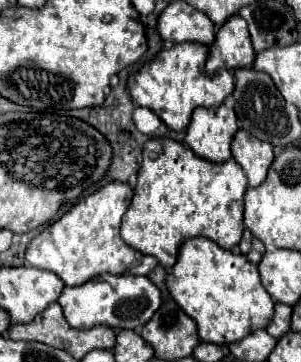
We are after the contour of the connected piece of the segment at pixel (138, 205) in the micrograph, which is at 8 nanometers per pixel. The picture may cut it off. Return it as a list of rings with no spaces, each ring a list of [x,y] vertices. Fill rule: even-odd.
[[[149,140],[143,148],[133,202],[121,222],[121,236],[133,250],[155,256],[165,268],[175,266],[177,252],[189,238],[203,236],[233,250],[245,230],[243,196],[247,188],[247,176],[235,160],[215,164],[195,156],[181,142]]]

